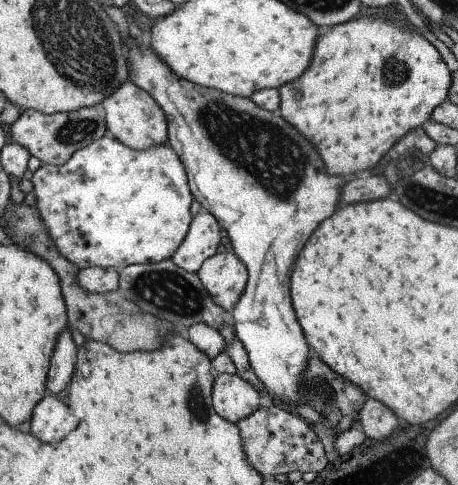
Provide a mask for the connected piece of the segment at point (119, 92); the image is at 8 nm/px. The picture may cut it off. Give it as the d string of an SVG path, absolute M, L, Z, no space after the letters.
M132 81L123 82L100 104L105 112L108 133L131 149L145 149L168 142L167 120L160 105L143 88Z

